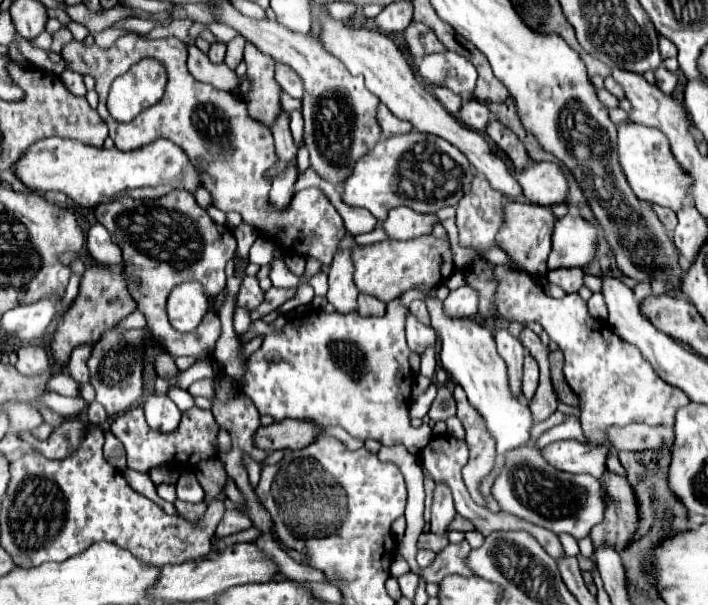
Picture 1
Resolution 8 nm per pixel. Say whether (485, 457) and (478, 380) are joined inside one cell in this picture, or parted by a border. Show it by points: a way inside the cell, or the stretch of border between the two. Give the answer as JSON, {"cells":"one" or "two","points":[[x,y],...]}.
{"cells":"two","points":[[452,384],[460,385],[464,389],[470,404],[483,418],[488,434],[495,440],[496,452],[499,458]]}

